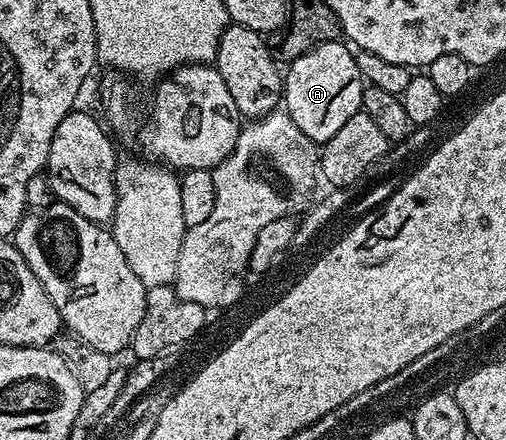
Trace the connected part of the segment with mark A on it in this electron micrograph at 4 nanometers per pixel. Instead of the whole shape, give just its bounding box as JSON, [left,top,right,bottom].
[283,40,363,143]

